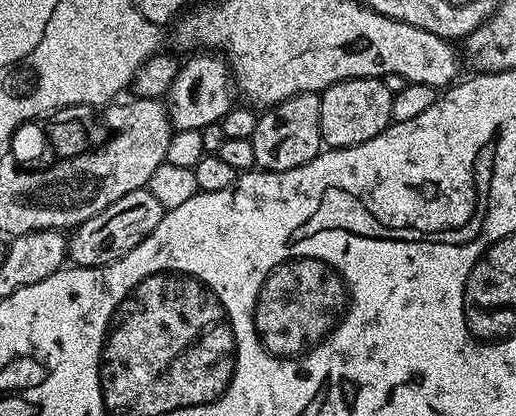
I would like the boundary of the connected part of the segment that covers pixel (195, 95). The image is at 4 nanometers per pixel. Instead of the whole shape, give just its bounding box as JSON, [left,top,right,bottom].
[163,51,235,130]

